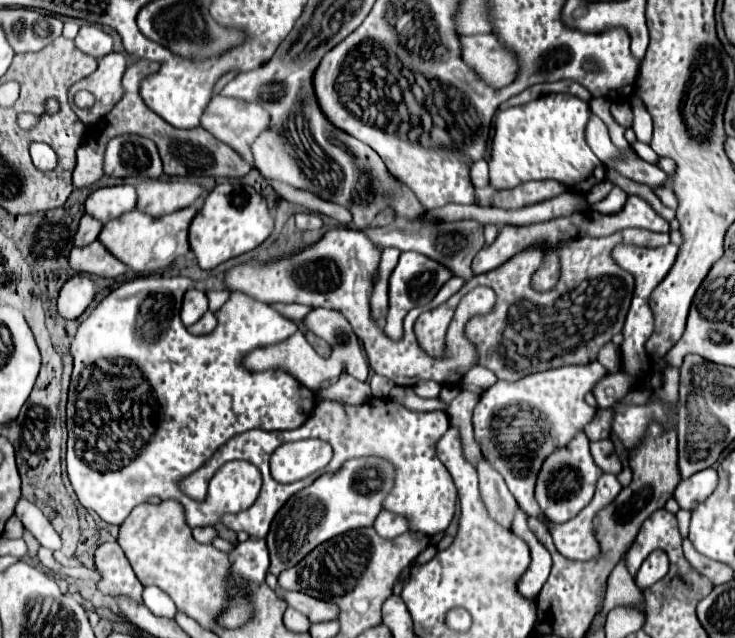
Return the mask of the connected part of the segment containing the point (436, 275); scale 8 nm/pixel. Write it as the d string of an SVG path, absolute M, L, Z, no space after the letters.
M401 253L399 263L389 279L389 315L385 323L385 333L393 339L401 337L403 331L403 317L415 307L431 303L431 299L437 295L437 291L453 277L453 271L421 253Z

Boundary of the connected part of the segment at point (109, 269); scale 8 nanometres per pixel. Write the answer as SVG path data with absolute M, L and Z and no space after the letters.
M99 241L85 247L75 247L69 255L69 263L79 273L93 273L101 277L119 277L127 271L127 265L111 255Z

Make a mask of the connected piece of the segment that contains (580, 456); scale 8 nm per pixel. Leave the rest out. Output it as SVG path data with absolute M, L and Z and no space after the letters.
M581 431L577 433L565 447L559 447L553 451L539 469L537 475L537 487L535 487L535 499L545 513L545 517L553 523L565 523L571 517L575 517L593 497L595 483L601 477L601 469L595 465L591 453L589 453L589 439Z

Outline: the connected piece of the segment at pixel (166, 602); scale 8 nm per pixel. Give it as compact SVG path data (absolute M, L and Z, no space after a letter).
M145 587L143 589L143 603L149 607L151 613L155 613L159 617L173 619L177 613L175 603L159 587Z

